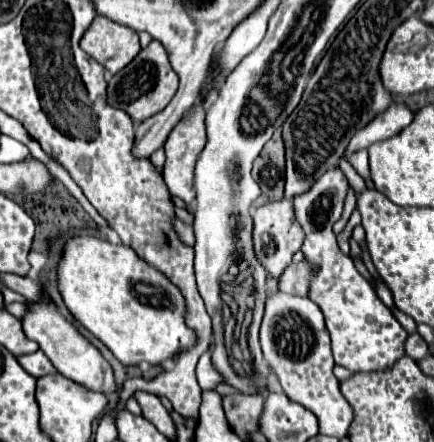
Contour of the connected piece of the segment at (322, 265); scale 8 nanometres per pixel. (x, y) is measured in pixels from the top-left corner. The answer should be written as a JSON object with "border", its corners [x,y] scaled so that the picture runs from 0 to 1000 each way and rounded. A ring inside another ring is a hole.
{"border":[[[783,380],[756,385],[719,425],[691,443],[682,443],[677,480],[687,507],[700,516],[700,588],[719,606],[710,674],[719,674],[747,710],[751,742],[765,765],[765,801],[770,819],[802,833],[806,842],[862,842],[889,837],[917,810],[931,805],[931,769],[940,751],[922,738],[908,710],[880,688],[866,670],[857,643],[829,624],[806,579],[788,575],[774,534],[765,525],[765,507],[788,484],[793,443],[802,430],[802,407]]]}

